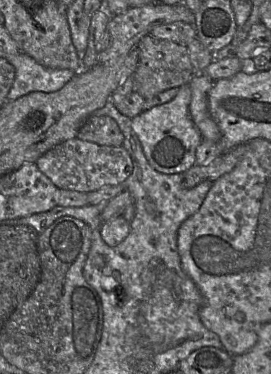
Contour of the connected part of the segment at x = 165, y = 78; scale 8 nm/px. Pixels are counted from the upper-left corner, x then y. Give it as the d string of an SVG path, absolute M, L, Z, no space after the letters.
M148 34L141 38L137 48L139 60L133 74L133 89L145 100L151 99L165 90L190 84L194 77L194 69L187 47Z

